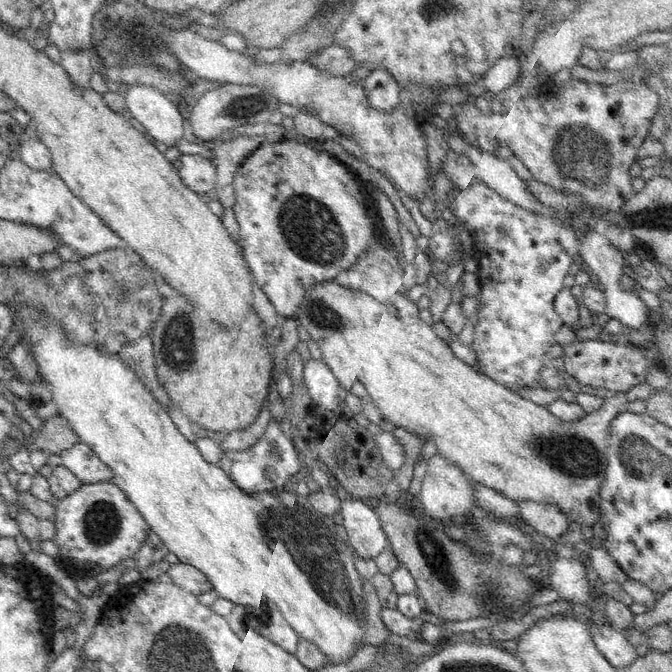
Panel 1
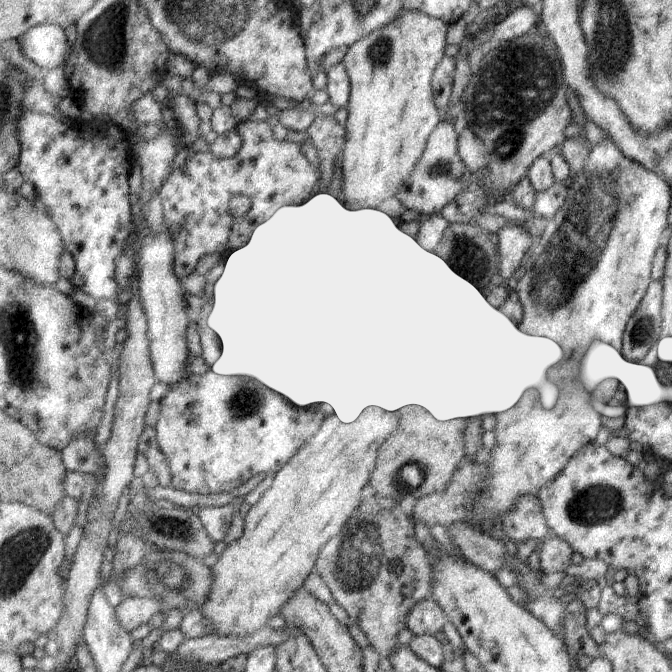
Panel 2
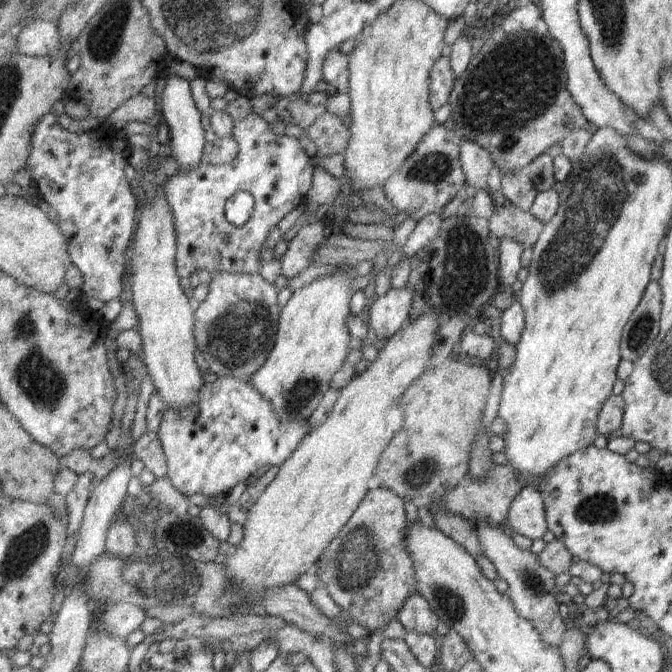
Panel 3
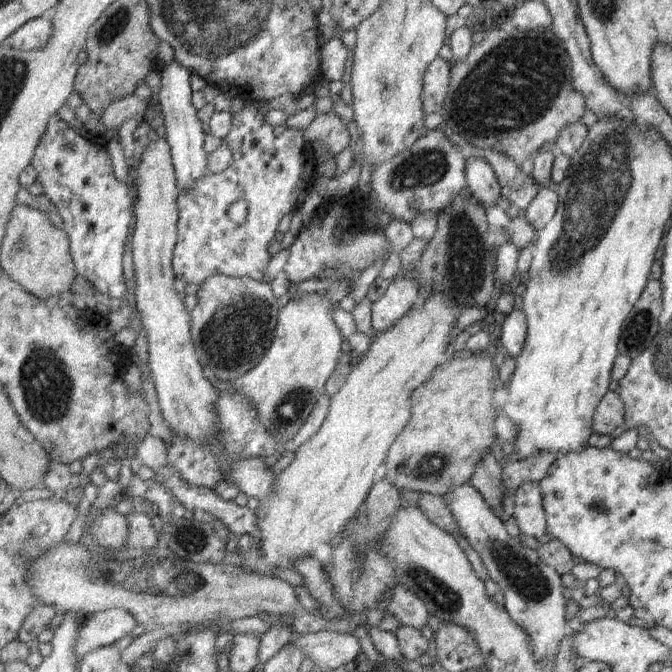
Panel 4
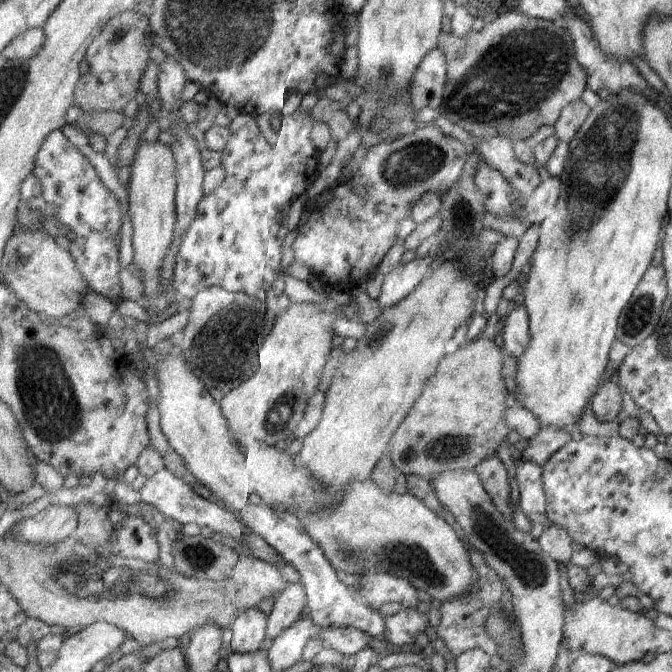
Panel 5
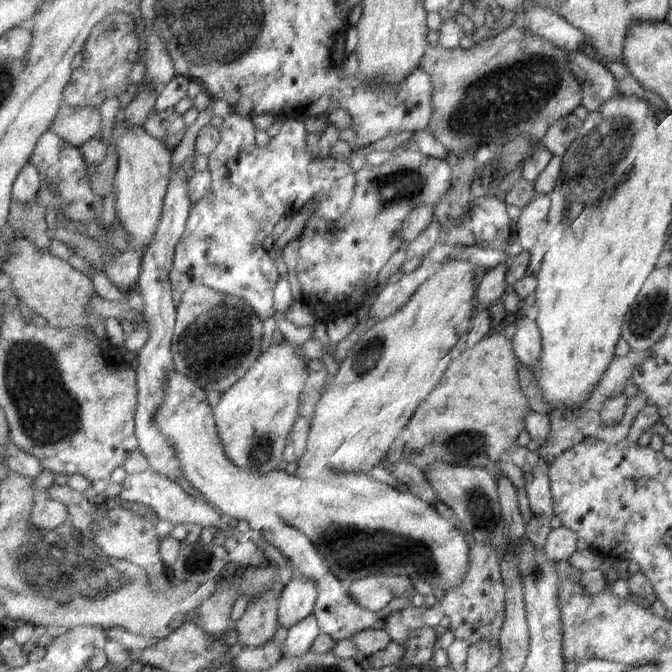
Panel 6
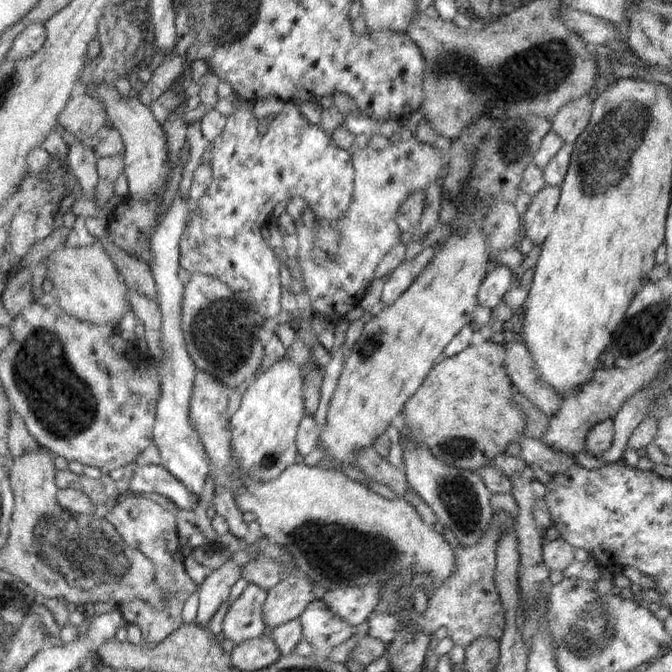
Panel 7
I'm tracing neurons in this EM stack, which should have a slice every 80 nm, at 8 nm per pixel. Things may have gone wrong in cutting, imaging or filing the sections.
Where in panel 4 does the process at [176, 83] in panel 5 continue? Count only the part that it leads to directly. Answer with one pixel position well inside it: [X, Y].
[187, 138]

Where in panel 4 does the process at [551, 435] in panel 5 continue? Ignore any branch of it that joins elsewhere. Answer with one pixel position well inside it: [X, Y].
[535, 469]

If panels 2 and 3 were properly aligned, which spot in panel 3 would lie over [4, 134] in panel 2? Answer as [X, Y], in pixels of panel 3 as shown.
[4, 134]

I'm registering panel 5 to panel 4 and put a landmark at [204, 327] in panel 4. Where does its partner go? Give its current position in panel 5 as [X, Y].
[203, 338]

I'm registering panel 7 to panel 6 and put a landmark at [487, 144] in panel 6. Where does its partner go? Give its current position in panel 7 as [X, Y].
[492, 131]

